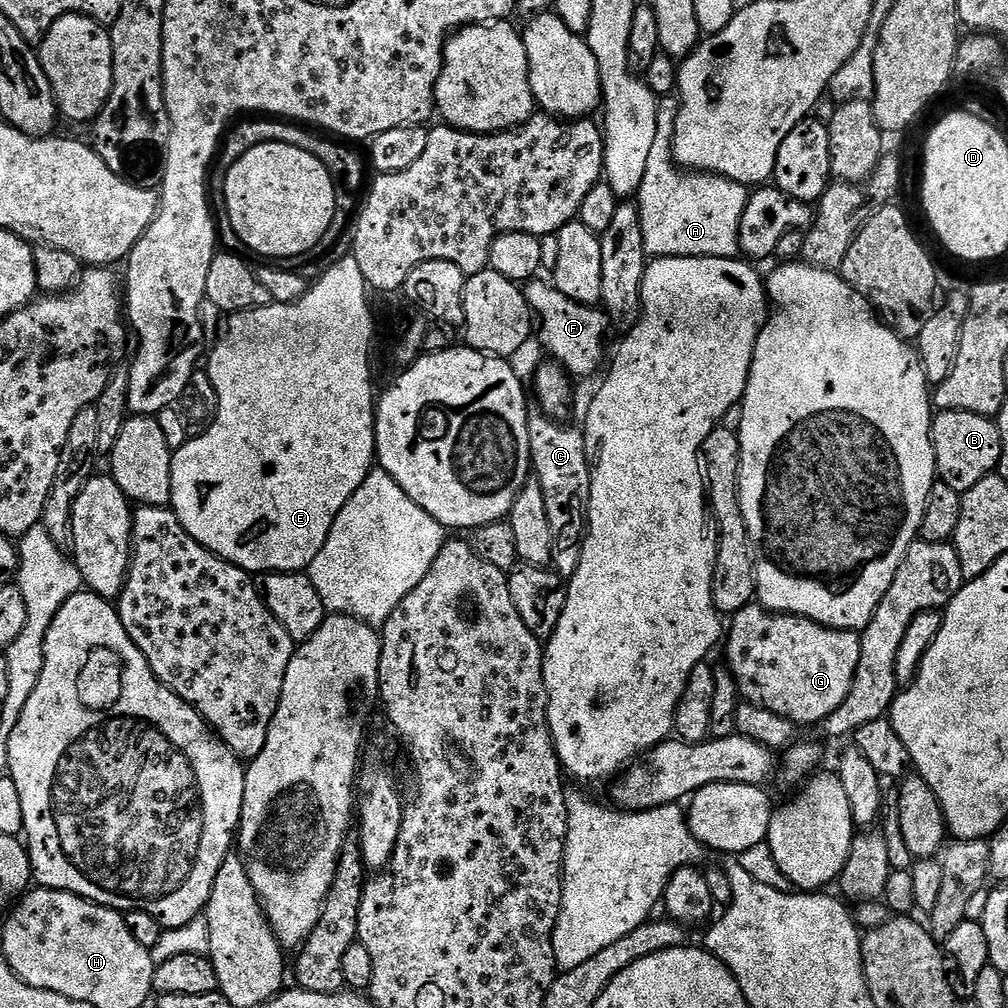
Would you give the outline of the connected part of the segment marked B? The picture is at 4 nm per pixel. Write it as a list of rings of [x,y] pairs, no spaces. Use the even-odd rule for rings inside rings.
[[[946,408],[937,411],[932,418],[932,445],[936,459],[936,474],[954,486],[961,494],[970,490],[986,476],[991,476],[1000,467],[1002,442],[1000,425],[993,417],[980,412],[968,412],[965,408]]]

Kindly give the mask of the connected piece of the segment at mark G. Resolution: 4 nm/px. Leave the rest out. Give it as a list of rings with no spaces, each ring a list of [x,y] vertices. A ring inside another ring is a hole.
[[[759,602],[747,604],[742,610],[735,612],[731,620],[732,625],[729,628],[727,625],[726,628],[726,664],[736,677],[740,695],[747,703],[774,710],[790,718],[793,725],[800,726],[819,725],[844,701],[860,661],[860,638],[855,631],[827,628],[825,624],[791,612],[769,611]]]

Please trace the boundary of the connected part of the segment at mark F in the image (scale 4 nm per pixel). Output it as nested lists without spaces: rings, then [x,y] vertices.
[[[541,278],[527,281],[526,295],[533,313],[544,323],[544,344],[557,363],[564,365],[573,377],[588,376],[596,372],[605,363],[604,335],[610,329],[609,321],[599,307],[579,304],[574,298],[566,298],[551,283]]]

